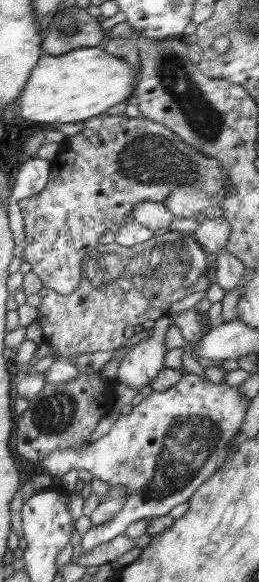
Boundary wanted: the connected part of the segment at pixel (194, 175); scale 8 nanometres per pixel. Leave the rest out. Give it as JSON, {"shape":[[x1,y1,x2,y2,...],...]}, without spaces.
{"shape":[[100,114,96,117,85,119,83,123,84,128,82,129,82,132,78,132,78,134,75,134,74,136,68,135,64,141,59,143,60,151,51,162,49,180,47,181,45,188,36,195,18,201,24,219,24,262,26,261,32,266,31,272,42,281,43,287,60,292,61,295,73,294,74,291,78,289,81,282,81,275,84,270,82,268,82,260,88,257,92,251,97,249,96,245,98,245,102,233,104,233,106,229,110,229,112,225,118,225,118,227,120,227,120,225,124,223,124,217,126,217,126,215,130,213,130,209,134,209,136,205,140,205,142,202,163,203,166,206,166,209,171,211,175,217,184,217,188,219,194,218,194,216,199,213,201,218,203,218,205,208,210,207,211,205,218,205,218,203,227,195,227,190,229,190,229,187,227,186,227,175,225,174,221,163,209,155,204,155,201,151,198,151,198,148,187,144,177,132,166,127,165,124,141,117,141,115,131,118,127,115,116,116,107,114]]}

